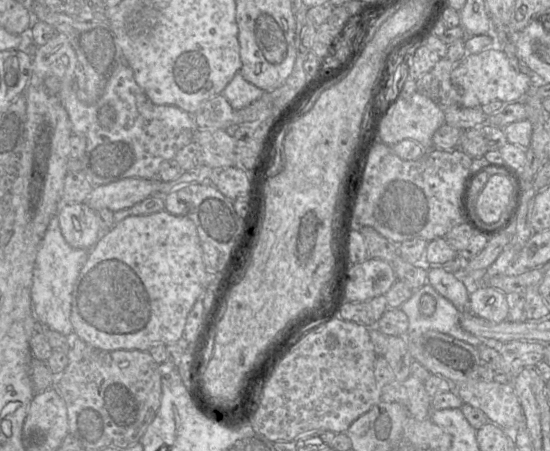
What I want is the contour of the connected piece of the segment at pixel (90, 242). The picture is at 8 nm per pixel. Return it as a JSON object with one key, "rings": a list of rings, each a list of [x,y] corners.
{"rings":[[[85,202],[63,204],[58,220],[61,233],[72,248],[91,250],[102,236],[97,213]]]}

